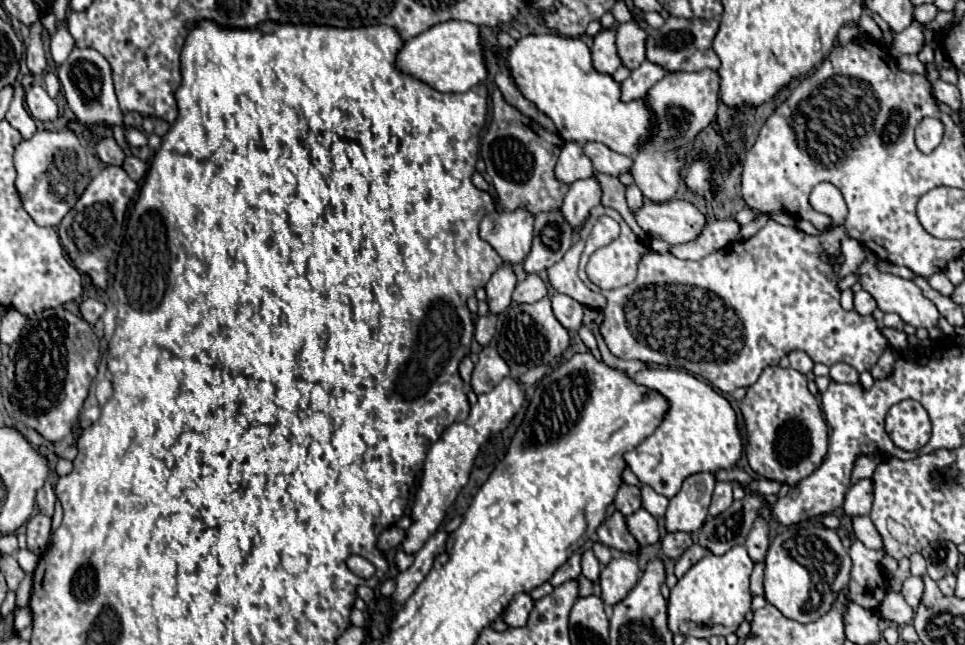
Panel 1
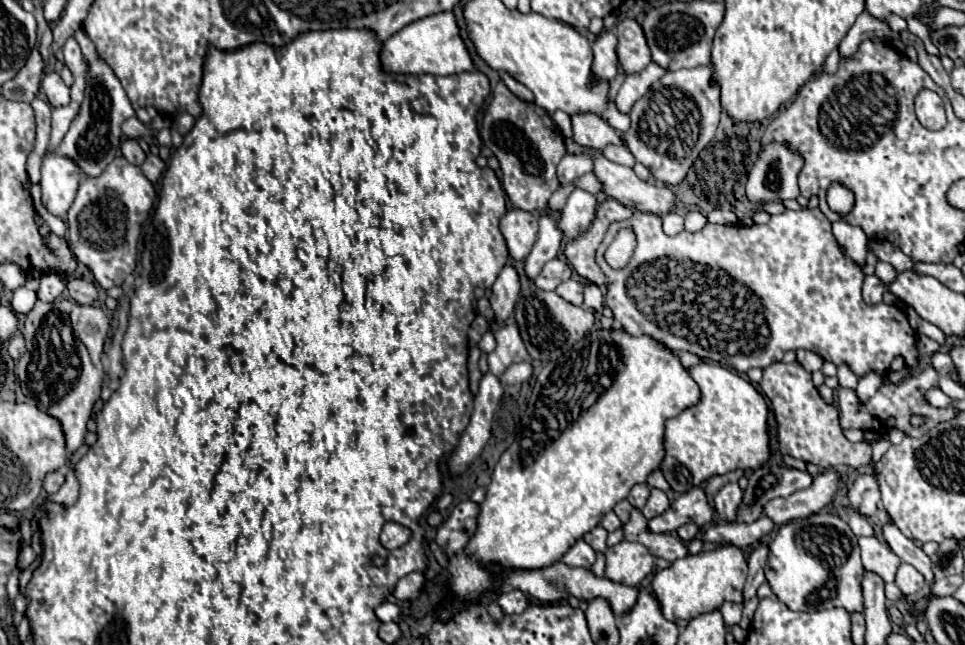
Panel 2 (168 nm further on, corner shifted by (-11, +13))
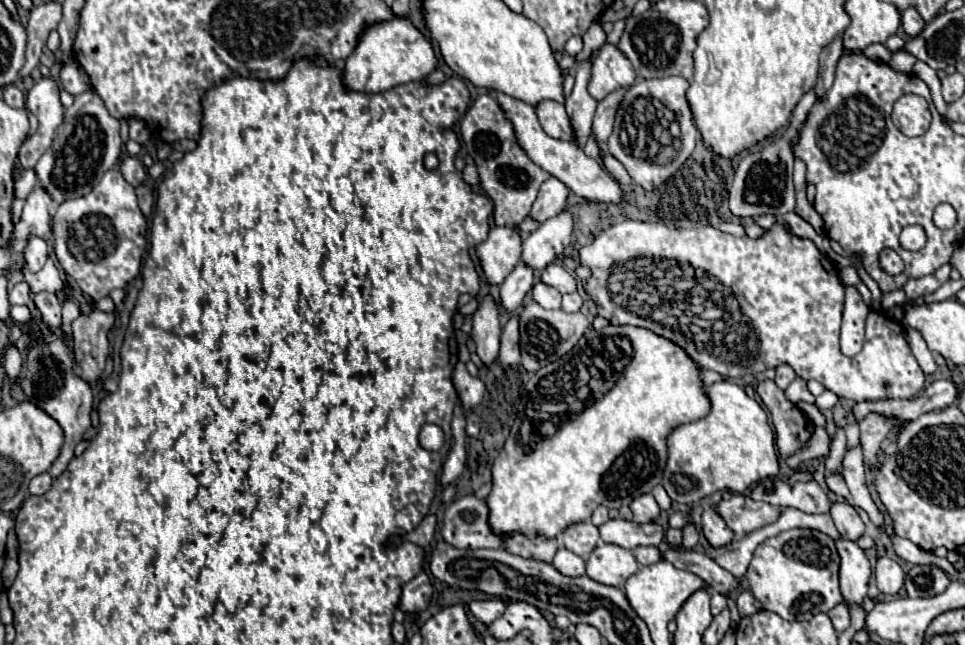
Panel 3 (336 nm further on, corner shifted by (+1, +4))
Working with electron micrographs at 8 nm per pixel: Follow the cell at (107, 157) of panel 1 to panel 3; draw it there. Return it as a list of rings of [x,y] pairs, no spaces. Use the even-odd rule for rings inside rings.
[[[126,158],[126,160],[122,160],[120,172],[122,172],[122,176],[124,176],[134,188],[146,182],[146,168],[144,168],[144,164],[142,164],[140,160],[136,160],[136,158]]]

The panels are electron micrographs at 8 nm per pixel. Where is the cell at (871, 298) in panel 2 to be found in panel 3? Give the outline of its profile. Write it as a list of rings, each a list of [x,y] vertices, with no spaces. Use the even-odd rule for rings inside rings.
[[[846,288],[846,302],[844,302],[844,318],[842,318],[842,334],[840,334],[840,348],[846,356],[856,356],[864,344],[864,322],[870,308],[860,298],[856,288]]]

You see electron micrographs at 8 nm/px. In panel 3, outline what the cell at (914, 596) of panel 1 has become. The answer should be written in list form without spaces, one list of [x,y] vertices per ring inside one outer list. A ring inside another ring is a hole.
[[[878,558],[874,574],[876,574],[876,586],[882,594],[890,594],[890,596],[898,594],[904,586],[904,570],[896,560]]]

